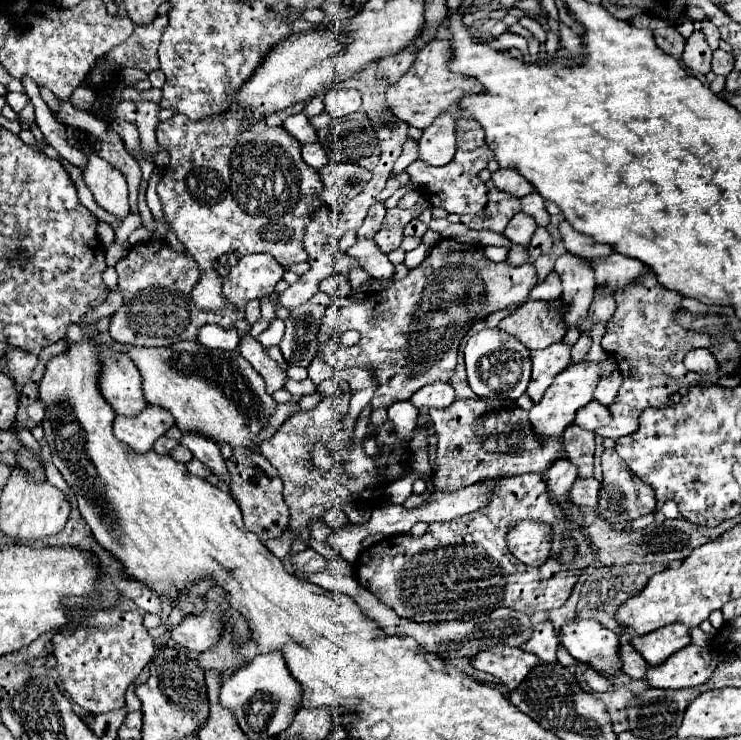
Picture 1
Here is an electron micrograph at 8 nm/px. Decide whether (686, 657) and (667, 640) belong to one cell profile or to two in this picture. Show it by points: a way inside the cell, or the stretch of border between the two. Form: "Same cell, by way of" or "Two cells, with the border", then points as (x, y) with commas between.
Two cells, with the border (648, 666), (662, 666), (667, 658), (670, 658), (675, 652), (692, 643)

